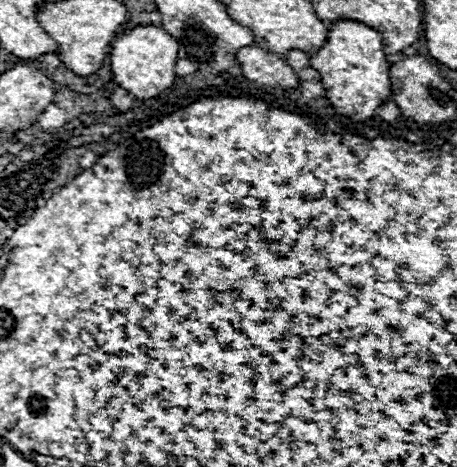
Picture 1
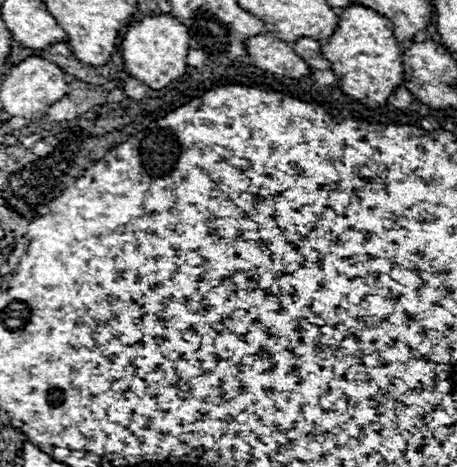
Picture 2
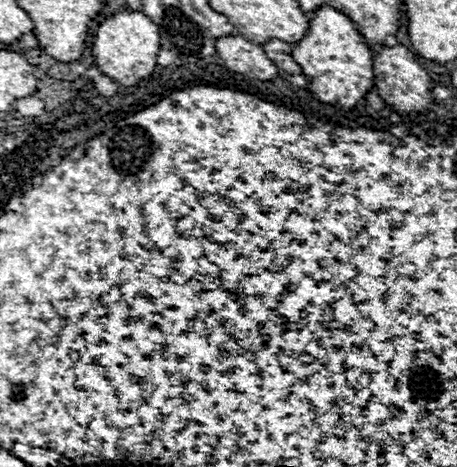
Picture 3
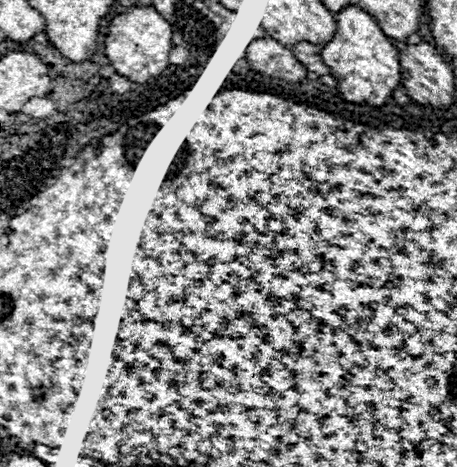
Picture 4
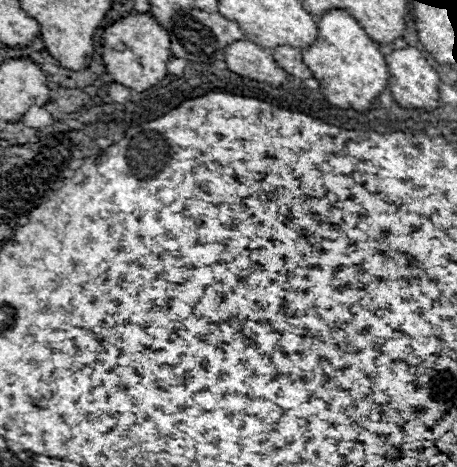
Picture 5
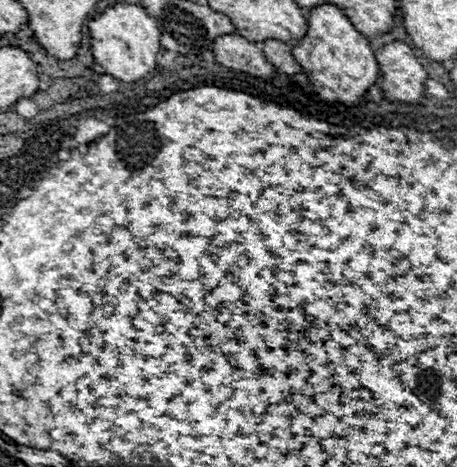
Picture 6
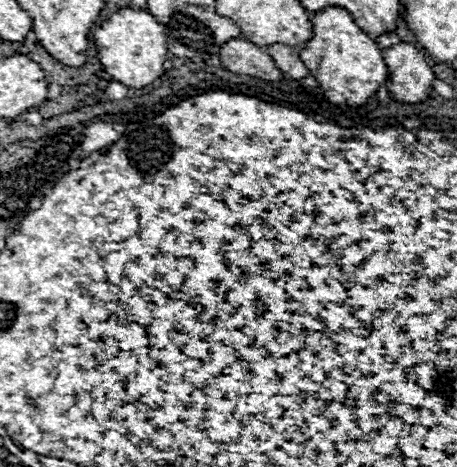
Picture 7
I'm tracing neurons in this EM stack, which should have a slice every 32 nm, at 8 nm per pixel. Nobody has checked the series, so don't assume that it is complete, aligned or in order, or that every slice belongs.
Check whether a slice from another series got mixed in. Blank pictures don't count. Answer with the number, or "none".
none

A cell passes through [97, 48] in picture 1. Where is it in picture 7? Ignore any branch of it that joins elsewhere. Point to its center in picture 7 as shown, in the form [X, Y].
[62, 18]

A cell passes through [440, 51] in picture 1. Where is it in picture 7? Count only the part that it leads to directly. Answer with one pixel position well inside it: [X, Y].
[448, 16]

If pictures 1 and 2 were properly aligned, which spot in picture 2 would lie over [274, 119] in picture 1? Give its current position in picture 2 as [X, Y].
[288, 109]

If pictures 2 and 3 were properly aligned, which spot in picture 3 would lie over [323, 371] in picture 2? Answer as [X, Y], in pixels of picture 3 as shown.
[286, 375]

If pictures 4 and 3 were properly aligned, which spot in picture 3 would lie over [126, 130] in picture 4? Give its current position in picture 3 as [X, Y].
[112, 131]

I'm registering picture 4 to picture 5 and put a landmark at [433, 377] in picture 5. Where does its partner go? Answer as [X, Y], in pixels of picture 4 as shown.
[453, 373]

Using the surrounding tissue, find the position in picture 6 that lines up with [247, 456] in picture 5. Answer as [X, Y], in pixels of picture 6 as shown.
[230, 450]

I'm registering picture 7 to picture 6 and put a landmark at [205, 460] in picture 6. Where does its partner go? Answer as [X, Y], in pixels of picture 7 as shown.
[222, 466]

